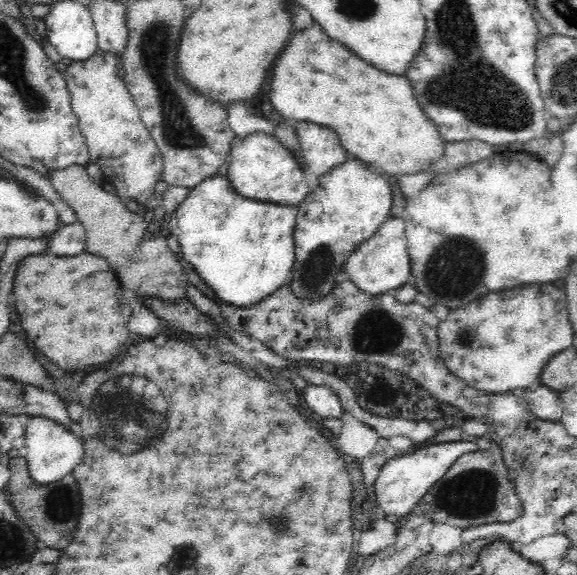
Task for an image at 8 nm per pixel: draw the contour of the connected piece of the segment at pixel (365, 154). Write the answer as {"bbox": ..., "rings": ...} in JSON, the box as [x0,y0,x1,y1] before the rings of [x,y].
{"bbox":[268,22,448,180],"rings":[[[316,22],[309,30],[292,36],[282,52],[271,68],[274,76],[268,76],[272,82],[270,100],[280,116],[294,118],[296,121],[315,122],[334,130],[344,150],[395,180],[400,176],[426,171],[444,156],[448,142],[441,137],[437,126],[420,108],[411,82],[405,74],[388,74],[374,68],[345,44],[328,37]]]}

